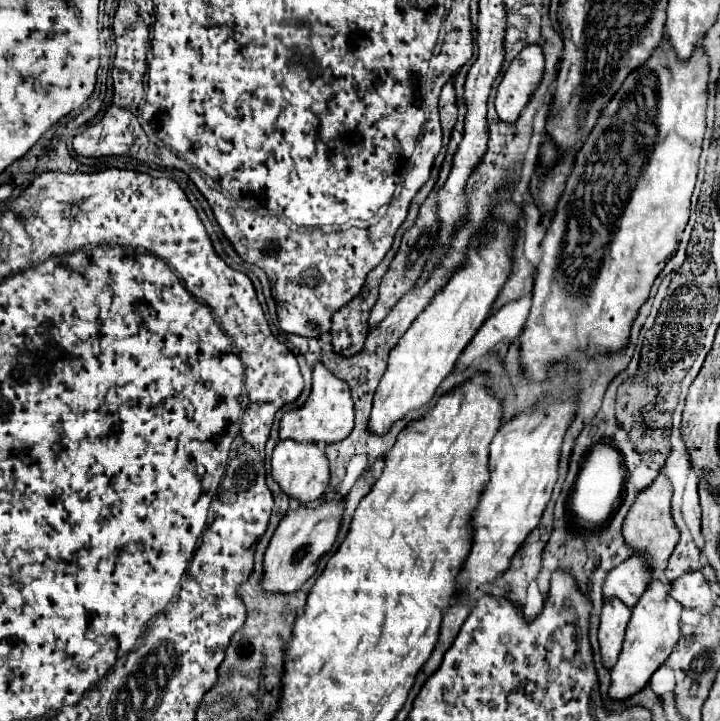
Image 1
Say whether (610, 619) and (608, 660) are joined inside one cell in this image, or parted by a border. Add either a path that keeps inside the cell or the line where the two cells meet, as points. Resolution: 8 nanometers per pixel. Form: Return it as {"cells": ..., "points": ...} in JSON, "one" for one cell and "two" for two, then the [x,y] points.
{"cells":"one","points":[[609,640]]}

